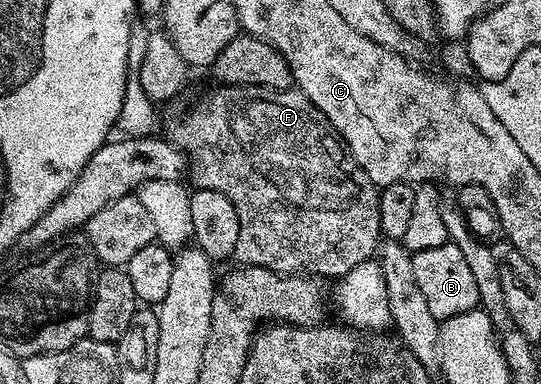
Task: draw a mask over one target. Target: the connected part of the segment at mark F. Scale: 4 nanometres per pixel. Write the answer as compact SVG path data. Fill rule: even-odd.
M217 85L214 91L209 91L186 115L181 115L178 119L173 119L169 123L169 132L167 132L169 142L174 143L179 150L184 151L187 156L187 175L193 178L192 186L194 188L202 187L203 189L211 189L215 193L223 193L223 197L227 197L227 201L231 201L231 205L235 205L235 213L239 215L239 239L235 241L235 249L233 250L233 259L238 264L246 267L262 267L263 269L271 269L278 271L281 275L308 275L310 277L326 277L325 275L334 275L340 277L346 275L351 269L355 269L355 265L360 263L368 263L378 254L379 244L382 242L383 236L381 226L379 225L379 189L371 181L371 177L367 177L367 173L363 173L363 169L353 160L349 154L342 138L333 130L333 126L327 121L327 117L320 109L305 96L305 92L300 89L290 89L288 91L270 91L268 87L250 87L248 85Z

